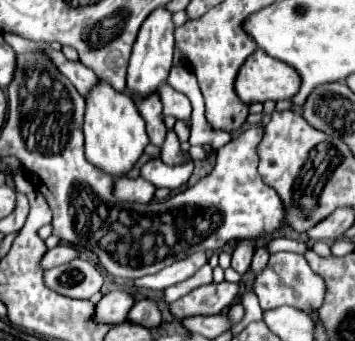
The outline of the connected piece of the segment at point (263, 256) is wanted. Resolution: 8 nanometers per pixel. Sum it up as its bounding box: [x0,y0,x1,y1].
[250,246,270,276]

